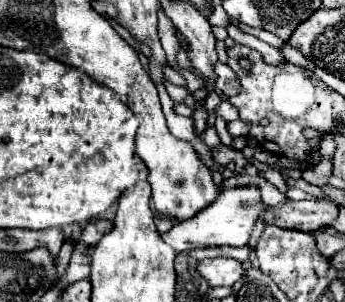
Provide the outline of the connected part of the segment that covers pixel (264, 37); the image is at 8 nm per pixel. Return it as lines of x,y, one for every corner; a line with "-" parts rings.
239,22
239,27
245,33
249,33
277,49
279,49
285,43
284,41
281,41
281,39
279,39
277,36
268,31
265,31
264,29
251,28
241,22

